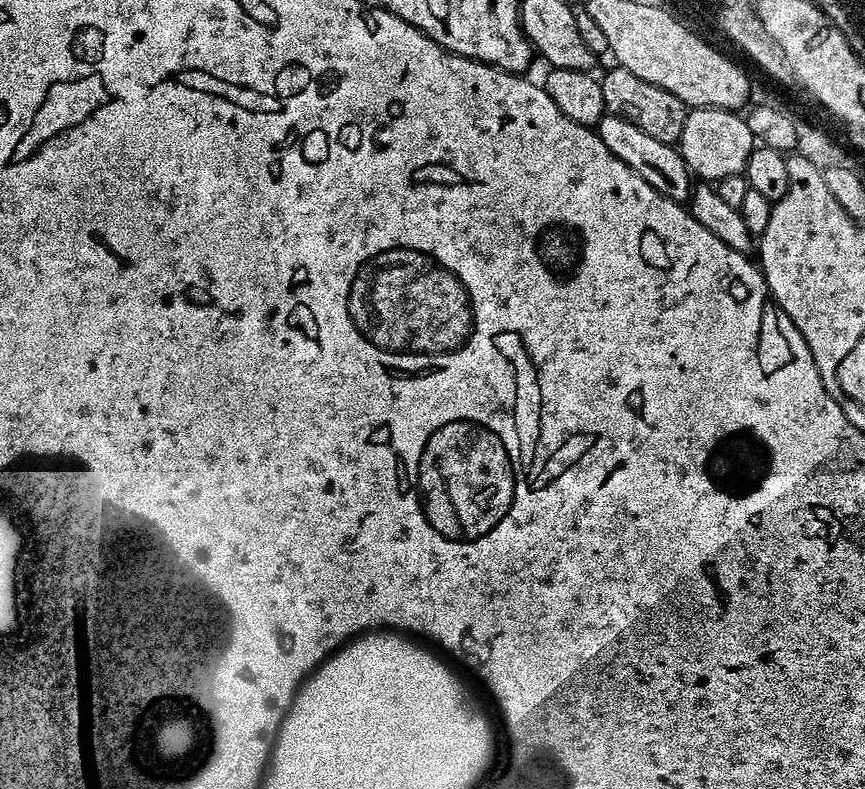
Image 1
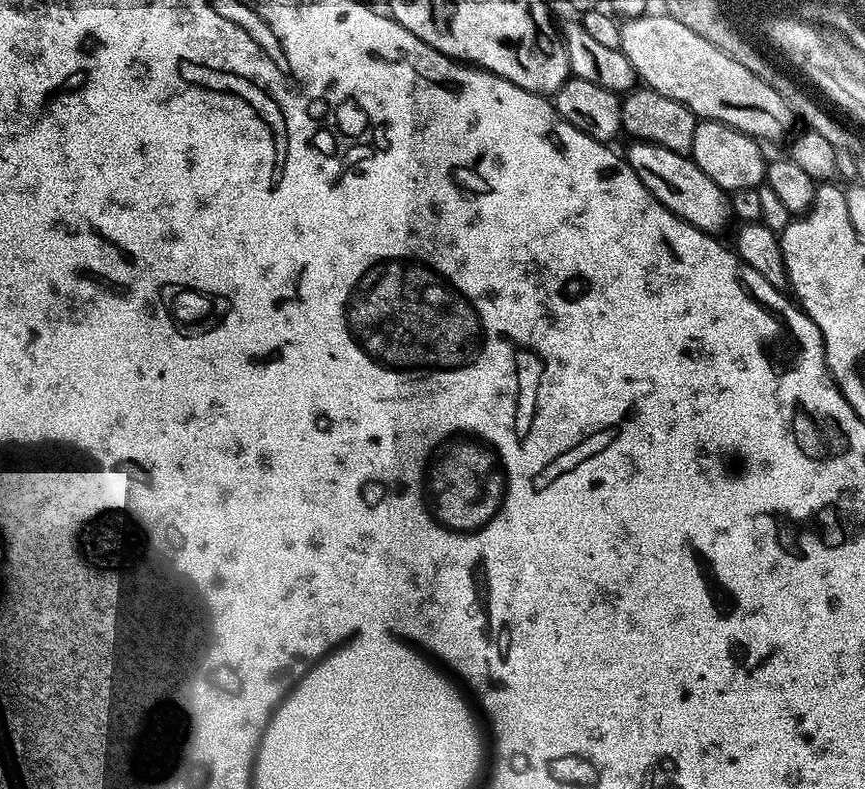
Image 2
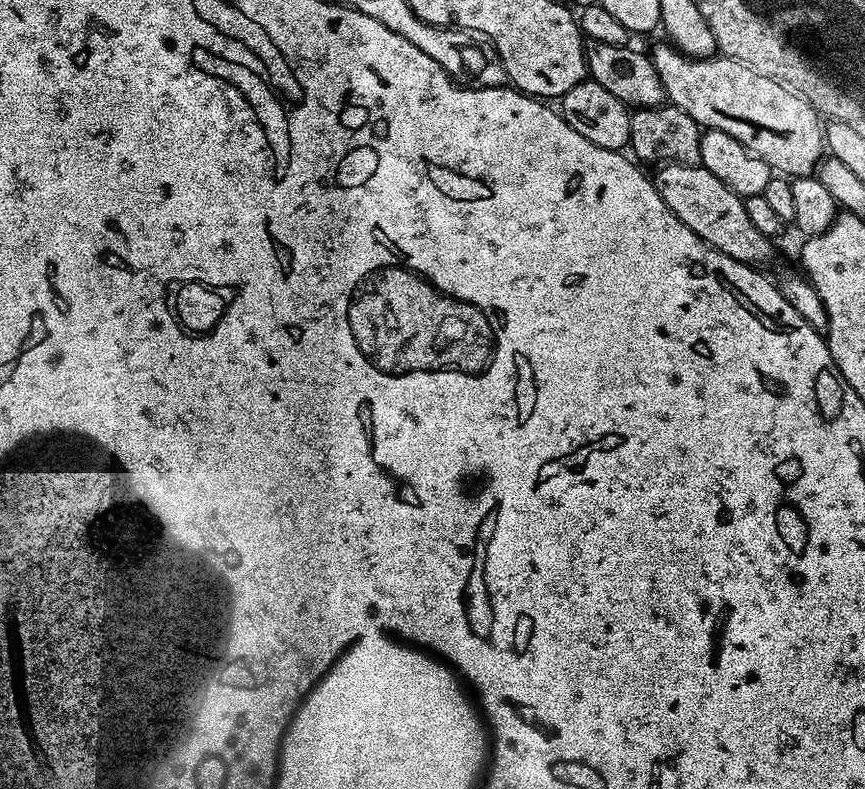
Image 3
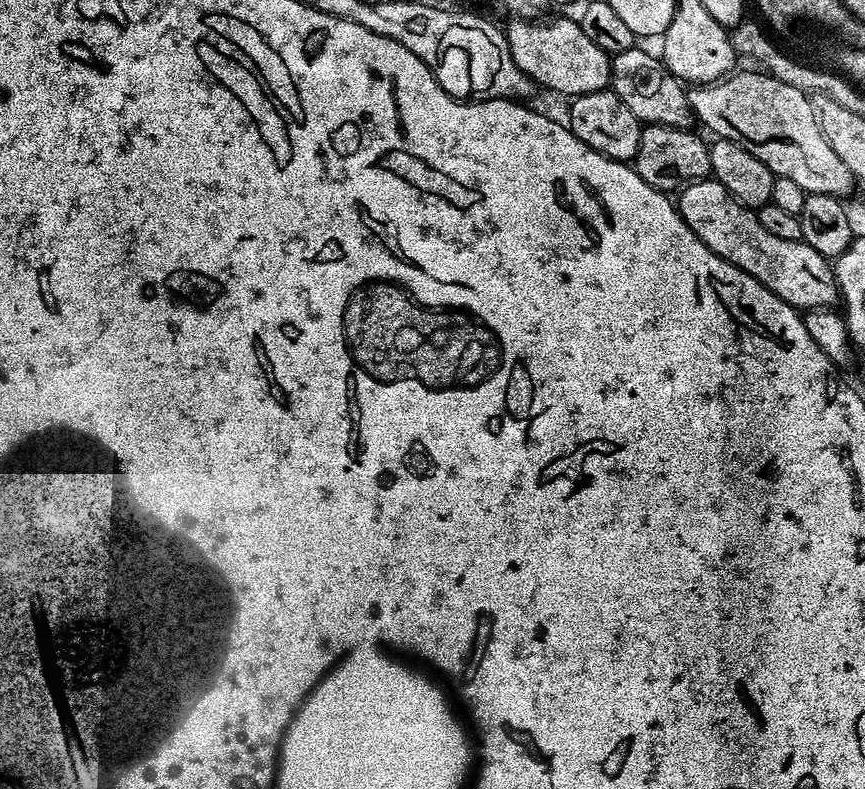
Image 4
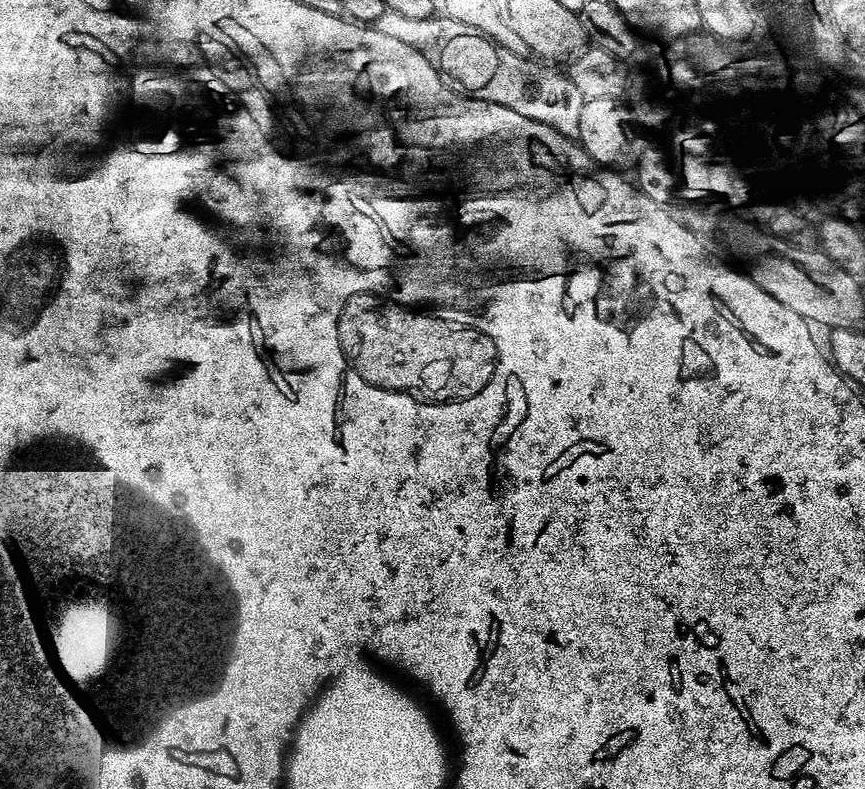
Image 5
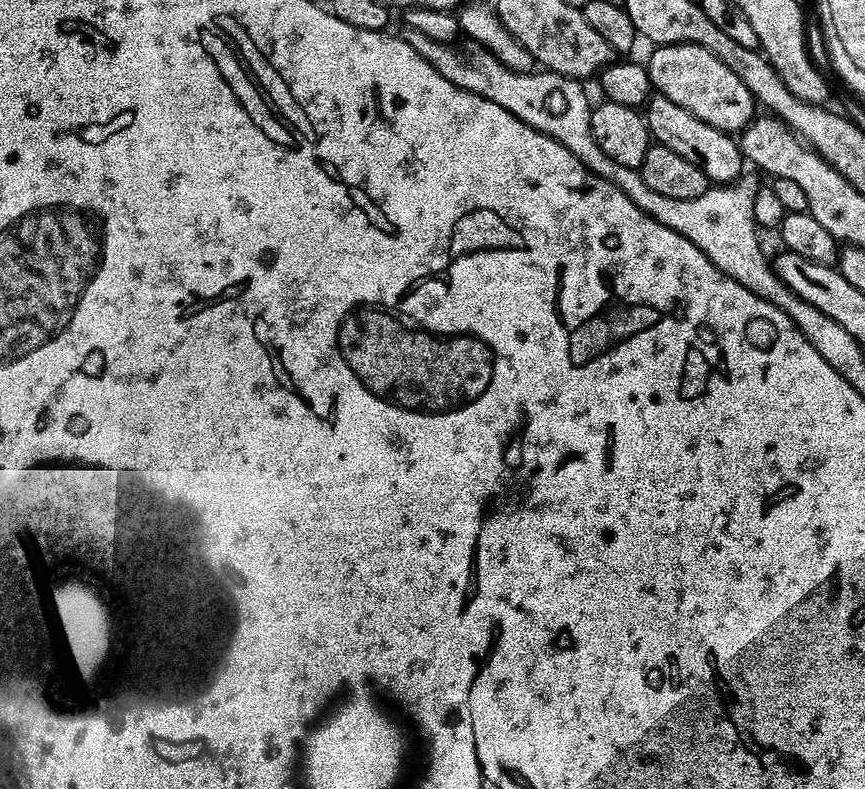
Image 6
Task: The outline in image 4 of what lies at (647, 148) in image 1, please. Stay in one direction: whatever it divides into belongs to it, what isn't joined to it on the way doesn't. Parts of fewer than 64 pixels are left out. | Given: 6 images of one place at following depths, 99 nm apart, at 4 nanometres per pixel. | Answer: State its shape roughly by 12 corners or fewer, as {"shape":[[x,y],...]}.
{"shape":[[716,179],[679,189],[681,221],[797,310],[841,299],[829,257],[769,234]]}

